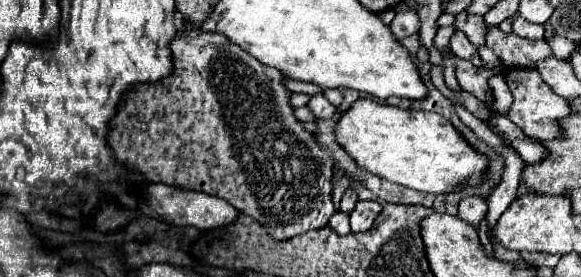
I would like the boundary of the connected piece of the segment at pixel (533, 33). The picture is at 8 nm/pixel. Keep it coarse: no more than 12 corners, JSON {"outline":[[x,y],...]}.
{"outline":[[514,18],[514,34],[528,40],[542,40],[544,26]]}

